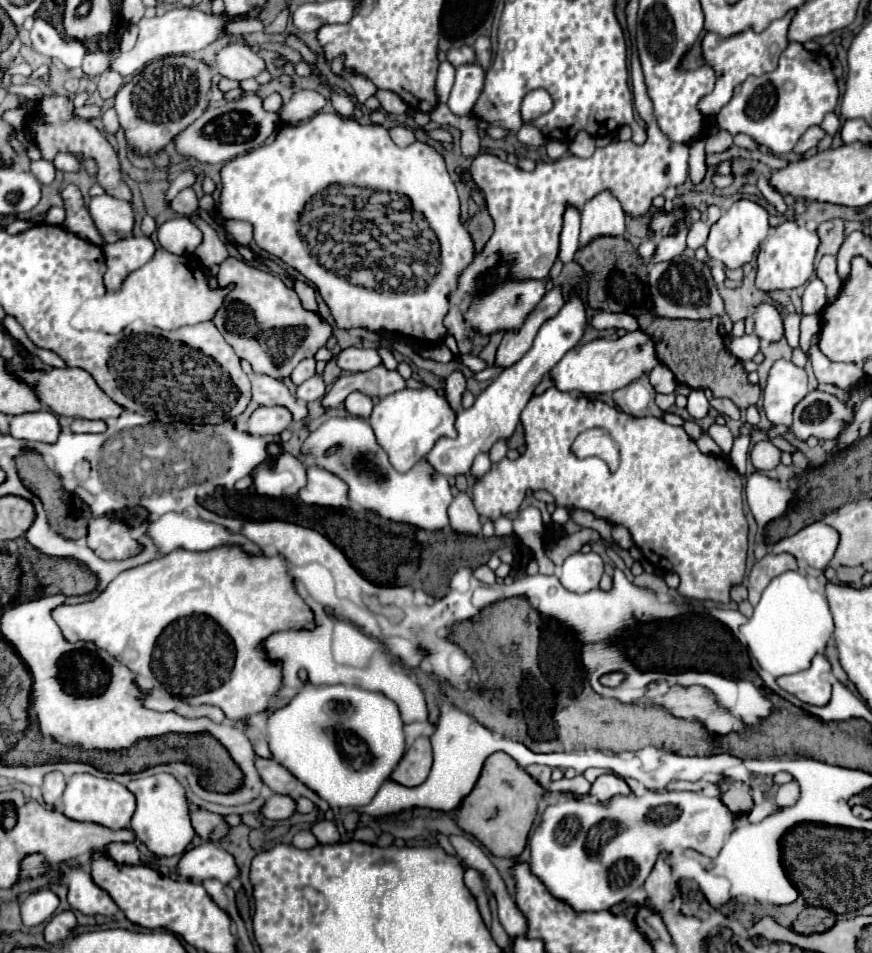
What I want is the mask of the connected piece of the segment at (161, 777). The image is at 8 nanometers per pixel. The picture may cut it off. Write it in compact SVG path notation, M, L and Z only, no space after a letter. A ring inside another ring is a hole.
M154 774L154 776L130 780L126 788L136 796L136 802L138 802L130 824L136 838L142 840L158 856L182 854L194 838L194 828L188 816L186 792L176 782L176 778L172 774Z

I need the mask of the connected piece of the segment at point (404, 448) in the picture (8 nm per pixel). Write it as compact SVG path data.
M422 386L418 390L404 388L400 392L394 392L386 398L382 398L370 416L370 426L376 432L376 438L380 438L380 446L388 450L390 462L398 472L408 472L420 458L424 458L436 444L436 440L448 436L456 436L456 412L448 404L444 396L440 396L434 388Z

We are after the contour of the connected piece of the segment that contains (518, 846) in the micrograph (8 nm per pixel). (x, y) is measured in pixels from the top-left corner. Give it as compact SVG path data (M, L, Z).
M494 752L486 758L474 790L450 814L454 814L456 824L464 832L476 836L494 856L514 858L526 846L542 792L542 786L508 754Z

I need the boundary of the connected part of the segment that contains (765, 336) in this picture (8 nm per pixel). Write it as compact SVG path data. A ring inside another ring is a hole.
M762 302L754 310L754 332L766 342L778 342L784 336L782 314L774 304Z

